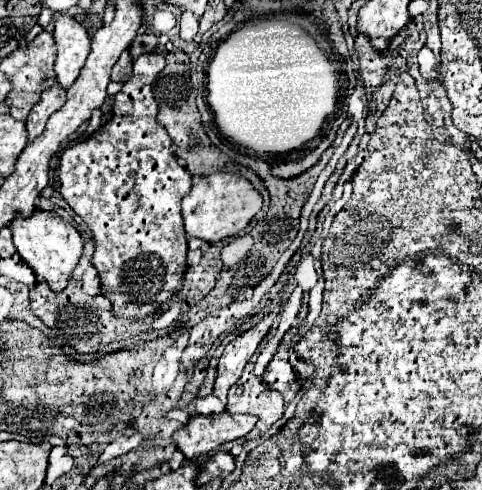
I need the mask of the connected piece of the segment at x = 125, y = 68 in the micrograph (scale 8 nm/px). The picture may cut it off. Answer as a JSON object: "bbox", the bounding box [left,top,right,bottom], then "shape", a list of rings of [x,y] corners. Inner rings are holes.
{"bbox":[112,50,132,82],"shape":[[[124,50],[120,60],[114,64],[112,80],[114,82],[128,82],[128,78],[132,78],[132,58],[130,58],[128,50]]]}

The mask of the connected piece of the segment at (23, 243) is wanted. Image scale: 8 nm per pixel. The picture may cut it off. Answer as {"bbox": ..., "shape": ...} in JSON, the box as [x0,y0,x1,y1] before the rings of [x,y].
{"bbox":[12,210,84,292],"shape":[[[36,210],[30,218],[16,218],[16,222],[12,222],[12,234],[20,258],[32,268],[38,280],[48,282],[50,290],[62,292],[68,286],[70,274],[82,256],[84,242],[78,230],[64,222],[56,212]]]}

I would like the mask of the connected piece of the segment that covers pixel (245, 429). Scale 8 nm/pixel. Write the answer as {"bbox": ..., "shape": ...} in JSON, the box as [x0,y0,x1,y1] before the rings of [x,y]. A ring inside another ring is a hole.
{"bbox":[174,414,258,458],"shape":[[[196,414],[188,420],[186,426],[174,432],[174,442],[186,458],[194,458],[196,454],[216,450],[224,442],[232,442],[246,436],[254,428],[256,420],[258,418],[250,414]]]}

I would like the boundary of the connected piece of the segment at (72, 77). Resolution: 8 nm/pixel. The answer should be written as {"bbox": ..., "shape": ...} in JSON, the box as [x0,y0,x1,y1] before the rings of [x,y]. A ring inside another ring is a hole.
{"bbox":[54,16,90,88],"shape":[[[58,16],[54,24],[54,40],[58,46],[58,58],[54,68],[58,84],[70,88],[80,76],[80,70],[84,68],[84,62],[90,54],[90,36],[86,28],[70,16]]]}

